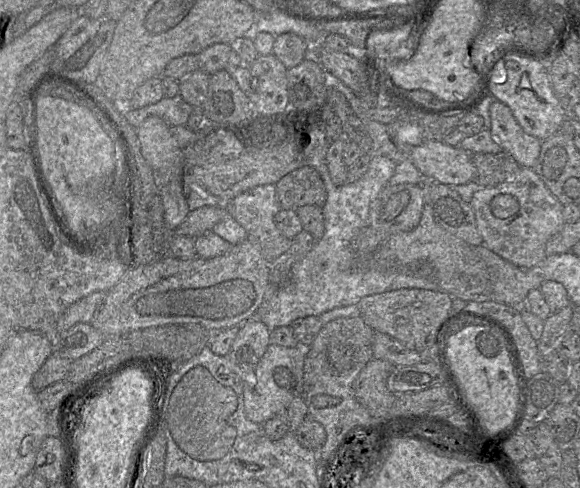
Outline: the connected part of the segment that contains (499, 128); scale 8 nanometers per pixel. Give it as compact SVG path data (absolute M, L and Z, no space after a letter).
M495 100L490 106L490 131L502 150L510 154L521 167L533 168L542 141L527 134L519 125L511 110Z

